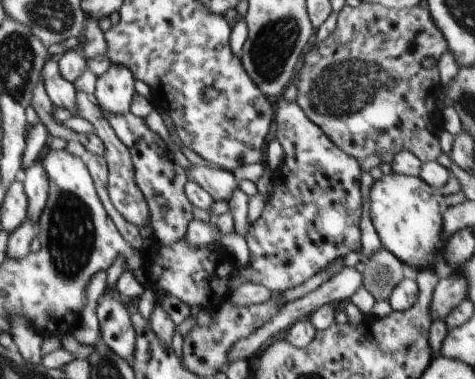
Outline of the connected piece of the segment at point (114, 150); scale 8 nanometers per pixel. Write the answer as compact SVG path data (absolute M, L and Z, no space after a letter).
M77 91L76 93L76 106L77 116L88 120L92 123L92 126L96 128L96 136L100 138L101 142L105 146L104 156L107 160L108 175L108 190L109 197L114 205L114 208L128 221L132 222L136 226L144 226L149 224L150 211L148 203L140 190L140 187L135 181L135 170L131 159L130 151L128 147L118 138L118 135L114 132L113 126L108 122L103 110L94 104L88 96L88 92Z

